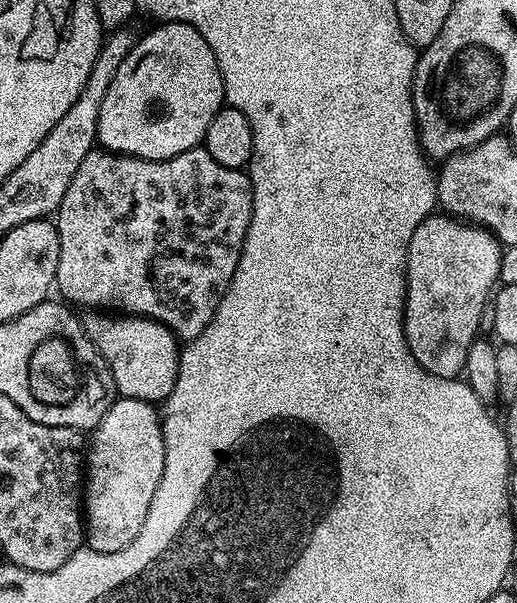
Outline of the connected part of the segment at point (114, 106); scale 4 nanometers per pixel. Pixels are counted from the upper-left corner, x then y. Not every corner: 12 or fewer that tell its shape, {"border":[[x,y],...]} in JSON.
{"border":[[143,34],[102,99],[109,154],[168,161],[225,104],[210,43]]}

